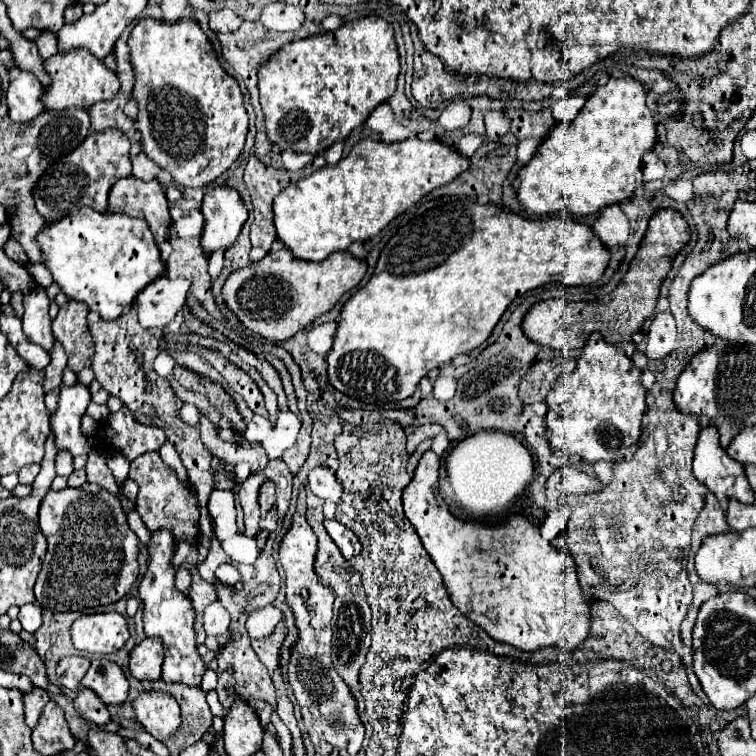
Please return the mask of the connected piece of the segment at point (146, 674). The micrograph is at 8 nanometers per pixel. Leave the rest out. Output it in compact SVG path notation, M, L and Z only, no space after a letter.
M144 639L130 653L130 673L140 681L158 681L162 675L162 641Z

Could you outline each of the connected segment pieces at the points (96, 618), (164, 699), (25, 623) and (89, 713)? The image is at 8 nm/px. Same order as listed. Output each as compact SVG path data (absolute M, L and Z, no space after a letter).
M120 613L80 615L72 623L70 633L76 649L96 655L114 653L130 639L126 619Z
M140 693L140 697L134 701L134 711L142 727L158 741L166 741L168 737L172 737L172 733L176 733L182 723L180 705L166 693Z
M34 603L30 605L22 605L20 607L20 615L18 615L20 623L22 623L22 629L28 631L28 633L34 633L40 625L42 625L42 609Z
M80 689L76 699L74 699L74 709L88 721L96 723L96 725L106 725L110 723L110 713L106 709L104 703L100 703L100 699L96 699L94 691L88 689Z

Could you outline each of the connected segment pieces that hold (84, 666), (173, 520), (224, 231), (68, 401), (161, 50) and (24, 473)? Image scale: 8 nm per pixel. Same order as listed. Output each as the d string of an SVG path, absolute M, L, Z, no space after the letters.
M80 655L62 657L58 661L58 667L56 667L58 681L70 691L78 691L78 685L82 681L82 677L86 675L88 667L90 667L90 659L88 657L80 657Z
M156 451L152 453L144 453L140 457L136 457L130 463L130 479L134 479L140 487L138 491L138 513L144 521L144 525L154 531L160 527L170 529L176 539L188 539L194 541L194 537L198 537L198 507L196 507L196 495L192 493L192 487L184 485L182 481L178 481L176 473L172 467L168 467L160 455Z
M230 187L210 189L204 195L202 215L206 221L202 229L202 251L206 255L230 249L248 219L238 191Z
M76 383L72 387L60 387L58 409L50 417L52 431L56 435L56 447L68 449L72 455L88 455L90 443L80 431L80 419L90 403L90 391L86 385Z
M146 17L132 29L128 47L136 75L132 97L138 101L136 123L142 135L142 151L160 169L166 169L182 187L204 187L212 183L232 167L246 141L248 115L242 103L238 81L220 67L214 51L210 49L208 37L202 33L194 19L180 19L170 25Z
M28 465L28 467L22 467L20 473L18 473L20 483L22 483L22 485L32 485L34 479L36 479L36 475L38 475L38 471L40 471L40 465Z

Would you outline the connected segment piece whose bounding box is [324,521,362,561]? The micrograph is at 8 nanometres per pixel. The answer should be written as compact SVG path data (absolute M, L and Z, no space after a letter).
M324 521L324 527L326 527L328 535L332 537L332 541L338 545L338 549L344 555L346 561L354 559L356 553L362 551L362 545L360 545L358 537L348 527L340 525L338 521Z

